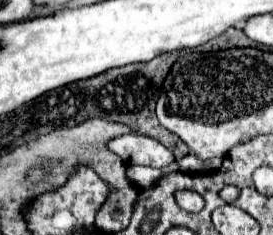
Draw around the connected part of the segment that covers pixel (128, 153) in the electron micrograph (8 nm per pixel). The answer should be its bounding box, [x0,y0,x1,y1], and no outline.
[109,133,175,167]

